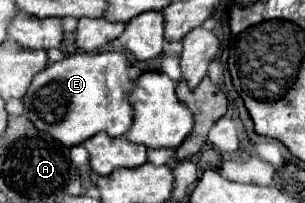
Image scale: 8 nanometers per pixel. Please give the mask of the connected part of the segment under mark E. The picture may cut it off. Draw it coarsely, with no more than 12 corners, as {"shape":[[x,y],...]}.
{"shape":[[123,53],[37,73],[29,121],[65,147],[133,123]]}

